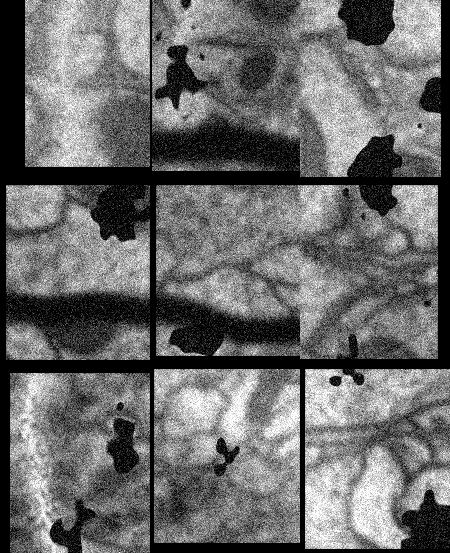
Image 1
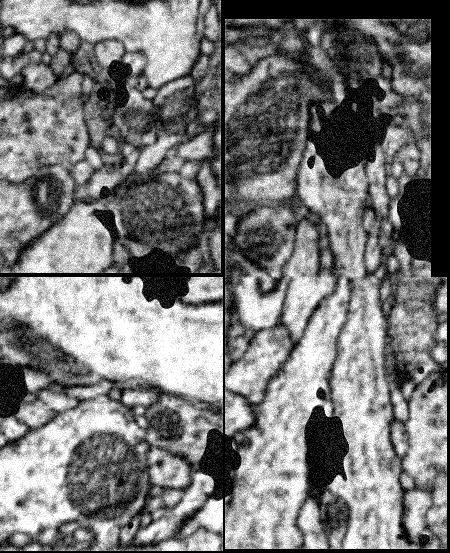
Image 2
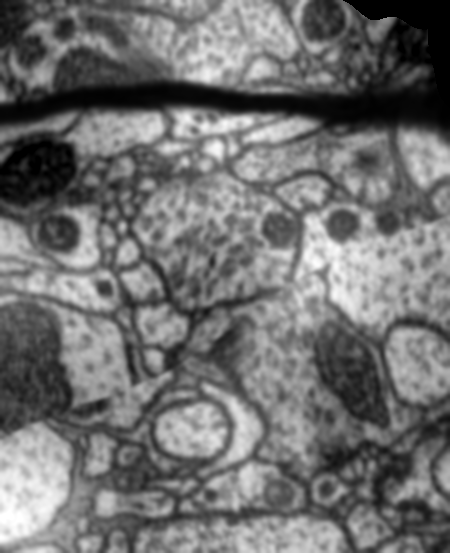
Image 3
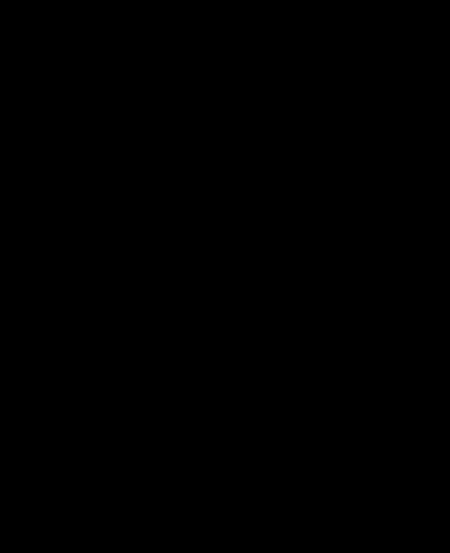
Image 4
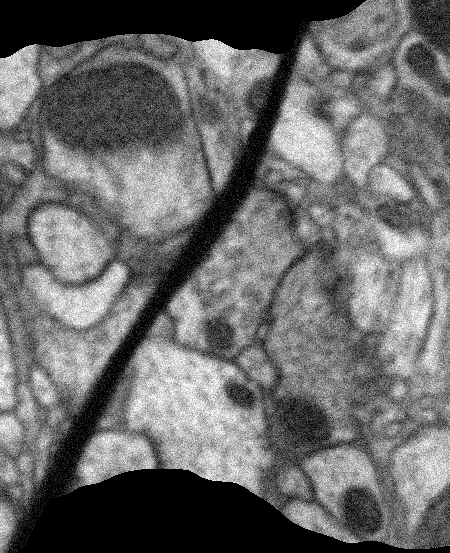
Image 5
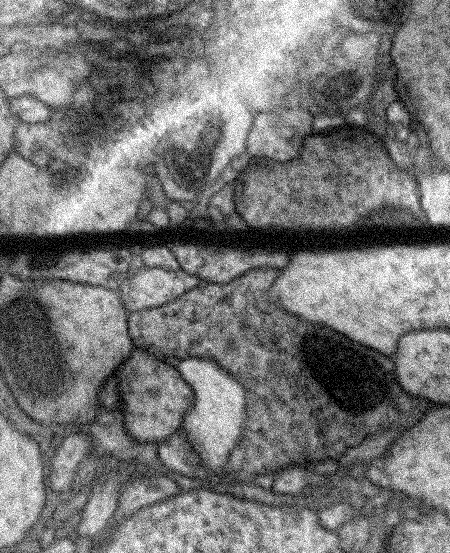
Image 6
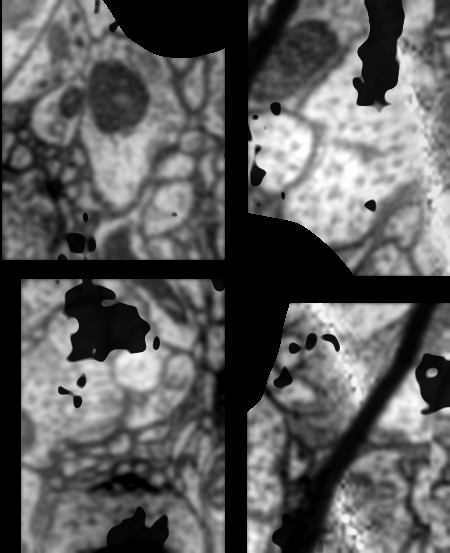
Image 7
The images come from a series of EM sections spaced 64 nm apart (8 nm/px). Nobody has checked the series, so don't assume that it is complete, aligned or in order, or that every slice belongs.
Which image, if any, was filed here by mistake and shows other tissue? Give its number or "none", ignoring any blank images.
2

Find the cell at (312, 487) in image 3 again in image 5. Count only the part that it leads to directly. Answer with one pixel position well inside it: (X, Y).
(47, 397)

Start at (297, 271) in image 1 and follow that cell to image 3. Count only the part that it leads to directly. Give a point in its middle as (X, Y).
(162, 325)

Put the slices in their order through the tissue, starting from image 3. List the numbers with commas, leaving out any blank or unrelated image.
3, 5, 7, 1, 6

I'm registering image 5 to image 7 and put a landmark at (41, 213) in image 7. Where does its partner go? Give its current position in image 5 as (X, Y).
(265, 204)

